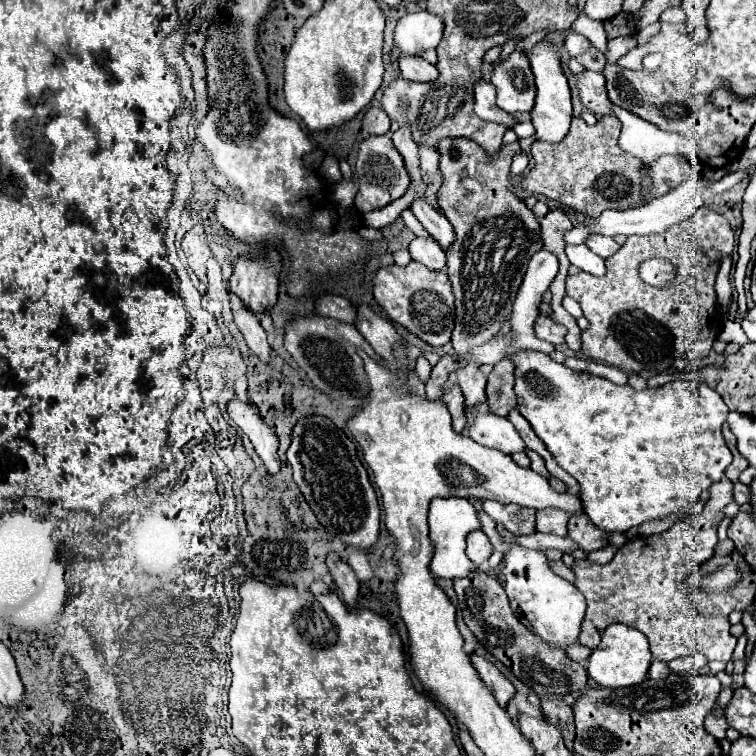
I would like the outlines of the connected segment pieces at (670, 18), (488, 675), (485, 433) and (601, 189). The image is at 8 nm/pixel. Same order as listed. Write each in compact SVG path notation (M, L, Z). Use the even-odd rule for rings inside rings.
M668 8L662 13L660 20L667 23L682 23L685 22L686 15L676 8Z
M472 654L470 656L472 658L472 664L474 664L474 668L480 672L480 678L494 690L494 694L496 694L496 700L502 704L502 706L506 706L506 702L514 696L514 686L512 686L512 682L492 664L492 662L488 662L484 656L480 656L480 654Z
M494 412L476 414L476 420L470 426L470 438L488 448L496 448L504 454L526 452L526 444L518 436L512 422Z
M616 116L600 118L596 122L596 126L588 126L582 118L572 118L570 132L566 134L566 138L562 142L552 144L552 142L536 140L532 144L532 156L536 160L536 166L522 178L522 182L520 182L522 190L526 190L530 194L536 194L536 196L556 200L556 202L560 202L560 204L564 204L572 210L578 210L578 212L582 212L590 218L600 216L600 212L604 212L606 208L614 208L614 210L634 208L642 200L640 176L642 176L642 170L646 170L646 166L638 158L626 154L618 146L620 128L622 128L622 124Z

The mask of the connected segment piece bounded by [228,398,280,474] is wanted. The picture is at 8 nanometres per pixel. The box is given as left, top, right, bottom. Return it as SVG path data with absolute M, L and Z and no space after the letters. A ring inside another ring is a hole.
M232 398L228 402L228 414L250 438L256 454L264 460L268 472L276 474L280 470L278 436L276 430L268 426L266 420L260 416L260 410L252 402L242 402L238 398Z

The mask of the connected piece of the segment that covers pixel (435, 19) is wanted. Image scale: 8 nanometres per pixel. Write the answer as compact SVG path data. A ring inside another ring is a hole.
M420 10L400 18L394 32L394 44L400 48L402 56L418 56L428 48L436 48L442 40L442 32L444 20L428 10Z

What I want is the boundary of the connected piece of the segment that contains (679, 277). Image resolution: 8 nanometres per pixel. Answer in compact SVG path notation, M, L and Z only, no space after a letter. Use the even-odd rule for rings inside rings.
M702 206L688 220L670 226L662 234L628 236L624 246L606 260L608 272L604 278L594 278L592 274L586 274L586 272L568 276L566 294L580 304L584 316L590 322L590 328L582 332L582 354L590 360L620 368L626 374L632 374L632 372L660 374L670 370L672 362L678 358L684 358L688 362L706 358L718 336L718 326L720 326L712 264L718 264L720 252L730 254L732 248L734 248L734 230L730 228L728 220L722 218L718 212L714 212L712 208ZM654 256L674 256L672 264L676 266L678 274L674 278L674 284L670 284L668 288L652 288L638 278L638 264Z

